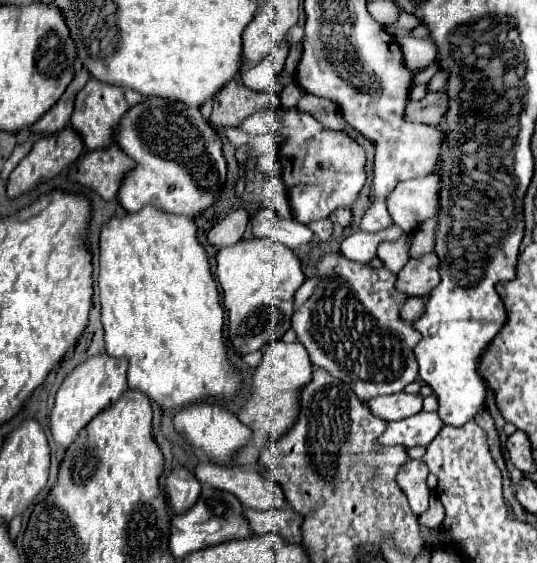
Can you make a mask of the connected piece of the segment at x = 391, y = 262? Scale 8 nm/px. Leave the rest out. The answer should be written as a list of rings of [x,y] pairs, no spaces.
[[[403,234],[397,242],[389,244],[389,242],[383,242],[379,246],[379,258],[383,260],[385,268],[389,272],[393,272],[395,276],[401,272],[401,268],[405,268],[405,264],[409,262],[409,250],[411,250],[411,236],[409,234]]]

